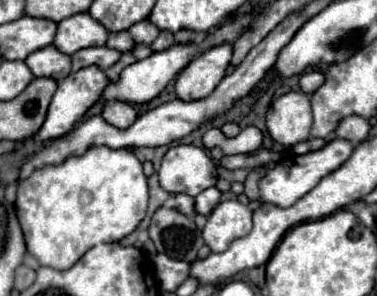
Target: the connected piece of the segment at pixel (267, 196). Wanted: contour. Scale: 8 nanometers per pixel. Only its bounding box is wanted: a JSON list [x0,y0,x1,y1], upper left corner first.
[259,139,355,207]

